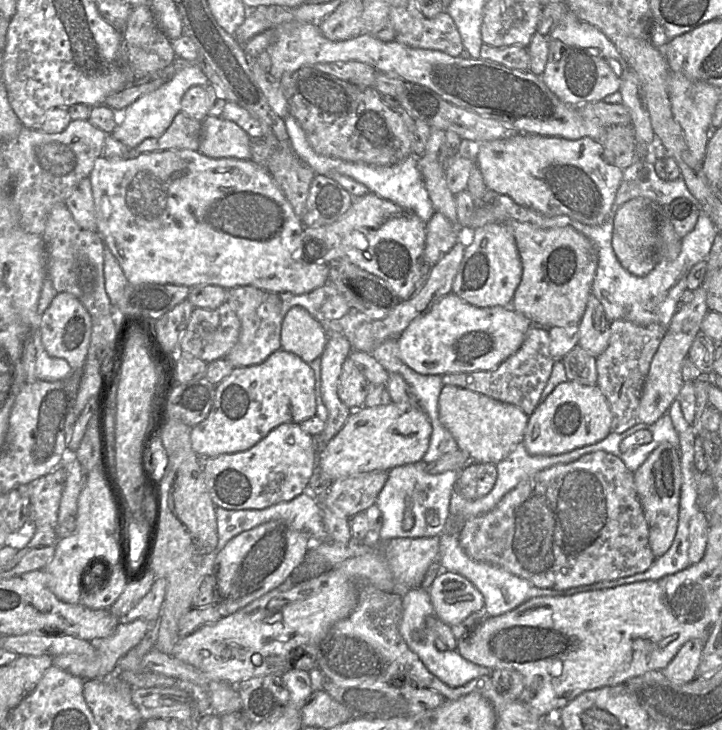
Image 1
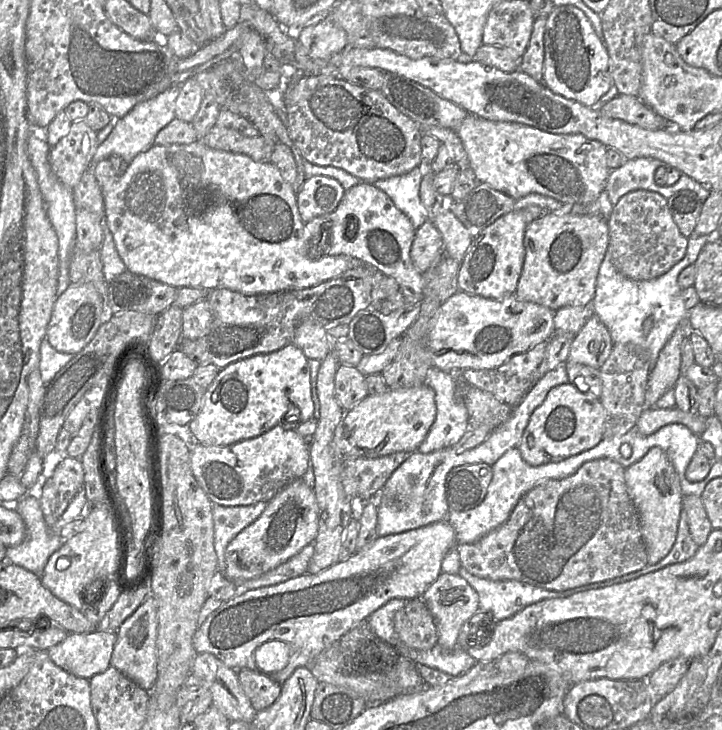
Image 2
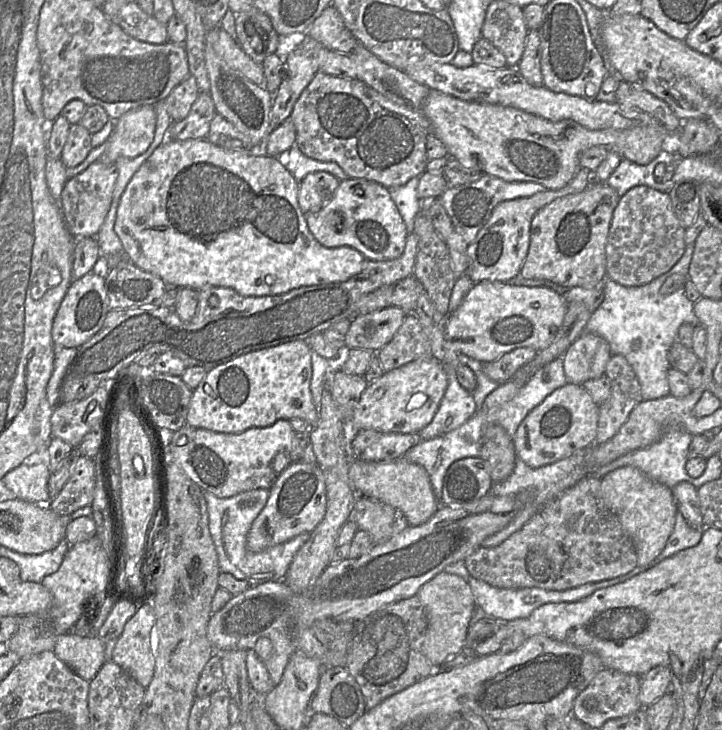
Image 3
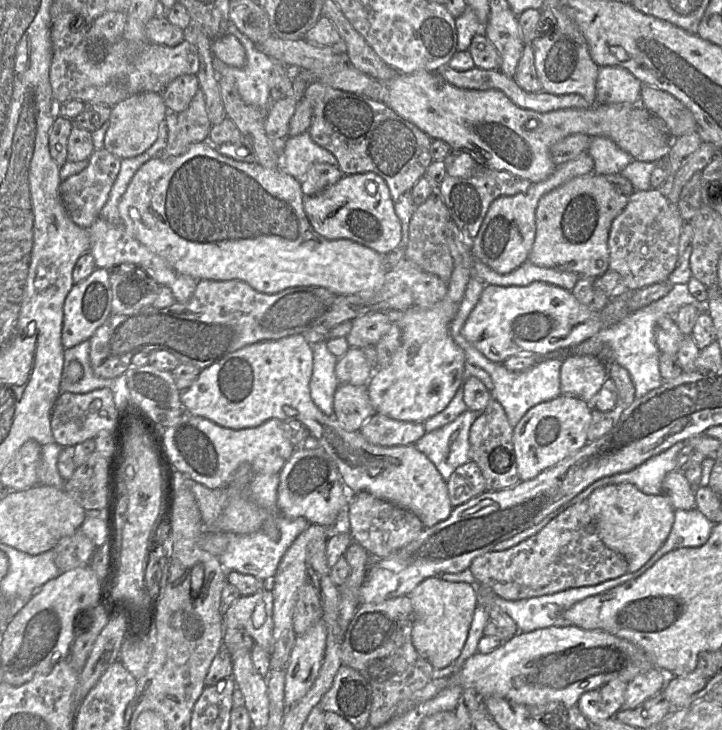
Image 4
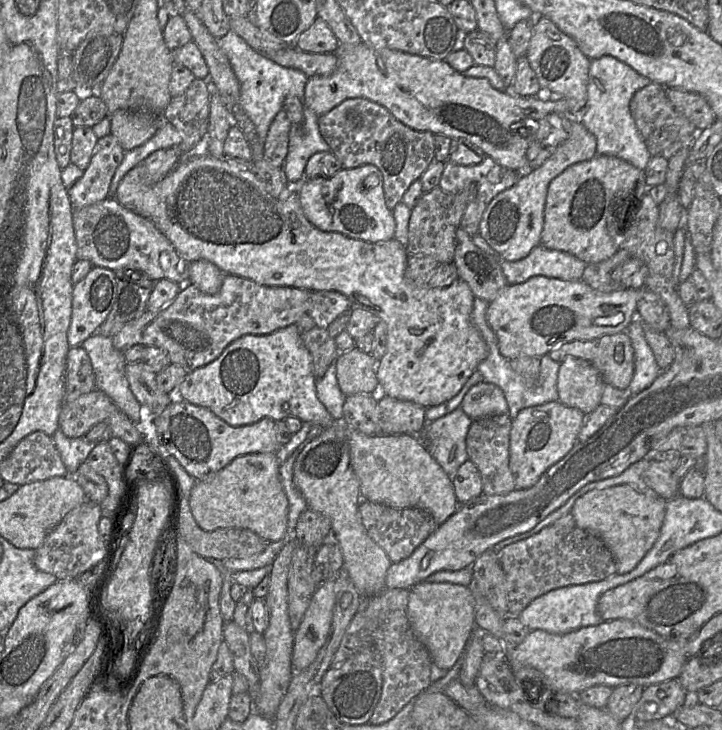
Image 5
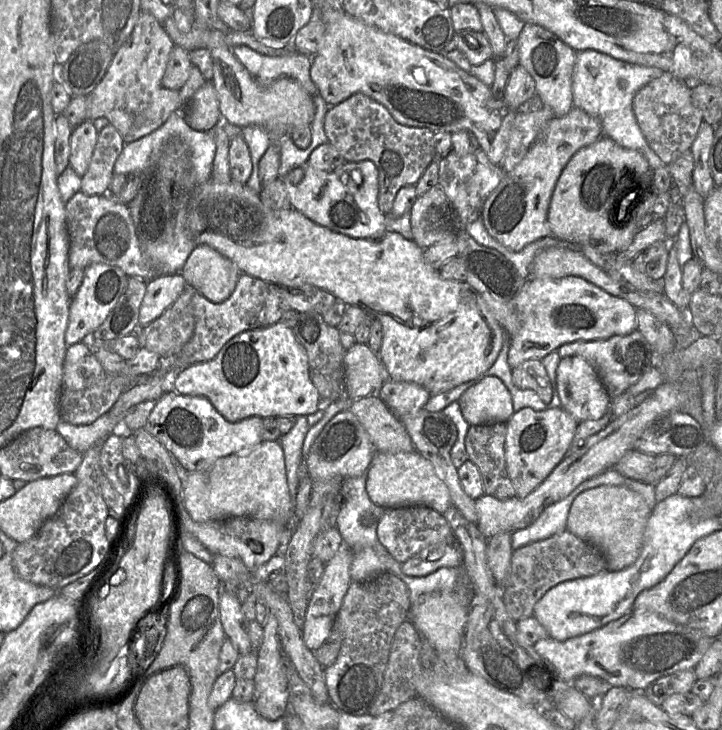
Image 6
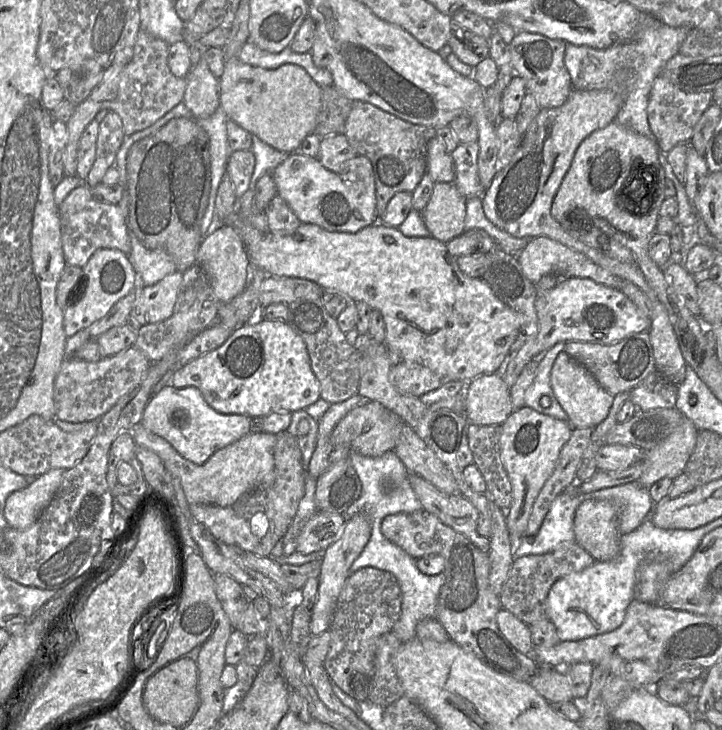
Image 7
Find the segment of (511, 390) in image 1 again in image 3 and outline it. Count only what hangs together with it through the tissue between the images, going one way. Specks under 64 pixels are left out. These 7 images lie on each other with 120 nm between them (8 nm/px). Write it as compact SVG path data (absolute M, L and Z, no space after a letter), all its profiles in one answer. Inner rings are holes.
M531 347L516 348L493 362L482 363L482 370L489 379L503 384L509 381L522 366L531 361L537 352Z

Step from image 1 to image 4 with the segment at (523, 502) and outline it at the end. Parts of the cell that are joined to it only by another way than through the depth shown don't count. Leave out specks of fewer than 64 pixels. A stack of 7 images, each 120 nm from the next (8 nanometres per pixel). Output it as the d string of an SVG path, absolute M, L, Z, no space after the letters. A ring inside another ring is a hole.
M587 499L568 507L538 533L519 544L507 550L484 553L476 557L469 566L477 583L489 586L497 595L511 601L553 594L568 588L594 586L624 575L627 568L627 560L600 539L589 515Z

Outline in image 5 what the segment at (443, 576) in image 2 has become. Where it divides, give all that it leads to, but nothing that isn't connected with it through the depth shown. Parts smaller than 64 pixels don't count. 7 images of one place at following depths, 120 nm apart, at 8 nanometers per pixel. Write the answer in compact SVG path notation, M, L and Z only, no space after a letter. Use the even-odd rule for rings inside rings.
M423 581L410 588L407 616L415 636L427 648L433 663L450 670L465 650L475 628L474 597L468 586Z

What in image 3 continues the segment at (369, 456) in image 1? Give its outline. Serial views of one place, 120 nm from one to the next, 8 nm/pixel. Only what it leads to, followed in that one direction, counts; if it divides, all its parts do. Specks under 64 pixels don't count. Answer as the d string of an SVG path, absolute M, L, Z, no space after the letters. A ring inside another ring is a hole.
M434 356L422 357L369 383L353 413L354 432L372 429L384 433L419 433L434 418L447 389L443 364Z

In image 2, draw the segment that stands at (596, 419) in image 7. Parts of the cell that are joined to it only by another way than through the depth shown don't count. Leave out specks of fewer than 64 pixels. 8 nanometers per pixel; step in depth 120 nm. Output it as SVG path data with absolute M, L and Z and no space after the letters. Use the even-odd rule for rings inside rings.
M593 314L574 337L568 360L599 369L609 357L613 344L609 330Z

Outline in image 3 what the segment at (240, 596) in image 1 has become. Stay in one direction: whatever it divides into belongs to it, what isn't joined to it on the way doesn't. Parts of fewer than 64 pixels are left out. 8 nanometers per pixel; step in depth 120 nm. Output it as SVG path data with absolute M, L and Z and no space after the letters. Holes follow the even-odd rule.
M298 461L289 465L277 478L266 506L253 522L247 535L247 548L261 552L285 543L302 533L312 533L323 520L327 507L325 476L319 466Z

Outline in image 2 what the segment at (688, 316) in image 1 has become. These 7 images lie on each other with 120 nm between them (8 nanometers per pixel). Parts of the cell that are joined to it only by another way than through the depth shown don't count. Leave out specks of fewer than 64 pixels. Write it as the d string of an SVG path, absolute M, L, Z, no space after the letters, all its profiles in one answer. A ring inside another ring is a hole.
M687 315L660 351L650 372L645 393L645 407L654 407L668 390L674 388L681 375L681 345L689 333Z

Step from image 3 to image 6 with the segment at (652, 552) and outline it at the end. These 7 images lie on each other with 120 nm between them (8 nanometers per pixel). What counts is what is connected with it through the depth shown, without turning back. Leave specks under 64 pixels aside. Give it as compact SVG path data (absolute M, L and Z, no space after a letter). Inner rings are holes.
M600 486L584 491L574 499L568 514L567 530L598 548L606 559L607 570L620 571L639 557L651 511L644 498L628 487Z

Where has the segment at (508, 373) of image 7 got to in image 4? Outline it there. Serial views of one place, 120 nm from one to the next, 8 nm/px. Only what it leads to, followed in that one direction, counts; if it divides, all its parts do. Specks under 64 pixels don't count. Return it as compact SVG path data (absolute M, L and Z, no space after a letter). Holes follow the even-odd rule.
M666 280L643 288L627 291L623 295L611 298L601 310L592 311L581 304L571 291L542 281L535 281L527 286L498 286L485 284L479 301L465 321L462 334L489 360L503 363L508 357L520 353L535 353L538 357L547 357L557 352L565 352L599 332L606 324L613 324L630 313L662 298L671 290L672 284Z

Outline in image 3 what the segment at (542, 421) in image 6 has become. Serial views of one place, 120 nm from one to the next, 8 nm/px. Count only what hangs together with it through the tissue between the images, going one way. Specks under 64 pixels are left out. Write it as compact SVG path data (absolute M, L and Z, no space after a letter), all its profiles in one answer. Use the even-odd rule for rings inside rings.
M567 382L533 408L513 437L516 456L532 468L552 464L595 443L599 405L580 384Z

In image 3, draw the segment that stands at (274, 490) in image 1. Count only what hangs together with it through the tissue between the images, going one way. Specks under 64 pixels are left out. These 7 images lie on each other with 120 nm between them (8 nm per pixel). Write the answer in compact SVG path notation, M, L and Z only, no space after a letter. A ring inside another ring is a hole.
M280 419L268 427L250 428L229 434L185 425L170 441L173 460L203 491L229 498L255 489L271 489L280 474L292 463L302 460L301 448L289 420Z

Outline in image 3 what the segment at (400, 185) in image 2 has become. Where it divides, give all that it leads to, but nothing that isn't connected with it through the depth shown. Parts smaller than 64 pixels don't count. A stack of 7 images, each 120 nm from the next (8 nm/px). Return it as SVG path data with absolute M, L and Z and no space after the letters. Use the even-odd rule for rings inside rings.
M413 177L404 185L388 188L408 234L413 232L415 217L422 207L422 201L417 195L418 183L419 177Z

